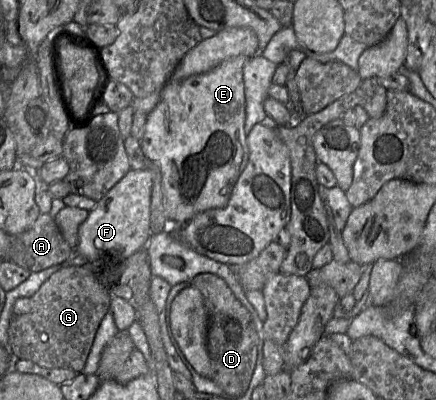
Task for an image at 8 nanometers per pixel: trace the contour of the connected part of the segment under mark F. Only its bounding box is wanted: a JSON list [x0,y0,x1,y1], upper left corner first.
[75,169,153,262]

